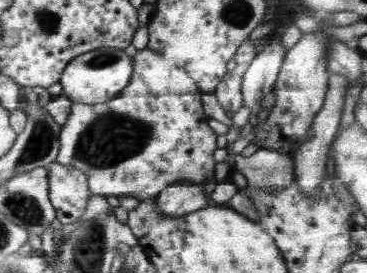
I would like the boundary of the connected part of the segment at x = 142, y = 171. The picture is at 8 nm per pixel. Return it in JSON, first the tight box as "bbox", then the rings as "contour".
{"bbox":[56,47,216,200],"contour":[[[147,47],[135,56],[132,81],[114,99],[104,103],[73,103],[66,123],[61,126],[59,135],[59,154],[56,161],[74,166],[86,174],[87,186],[91,195],[129,195],[138,200],[148,200],[161,193],[165,187],[174,182],[184,181],[204,185],[214,177],[212,153],[216,151],[216,133],[208,125],[208,117],[182,117],[182,111],[198,111],[202,113],[200,91],[196,87],[184,87],[182,91],[160,91],[148,89],[146,75],[148,73],[170,73],[174,62],[162,57],[160,53]]]}

